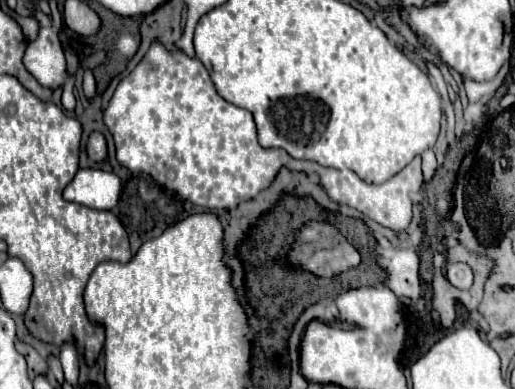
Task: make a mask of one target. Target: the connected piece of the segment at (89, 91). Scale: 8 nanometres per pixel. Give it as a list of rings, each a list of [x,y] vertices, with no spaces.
[[[85,70],[84,72],[83,92],[89,101],[91,101],[97,94],[96,82],[91,70]]]

